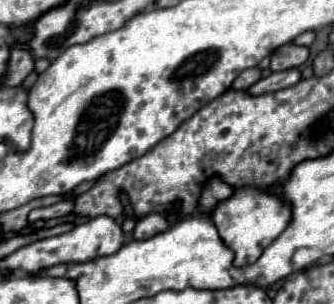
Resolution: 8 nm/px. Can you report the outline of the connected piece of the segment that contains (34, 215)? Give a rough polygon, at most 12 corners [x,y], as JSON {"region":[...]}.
{"region":[[59,201],[45,209],[33,209],[29,223],[59,219],[75,209],[75,201]]}

